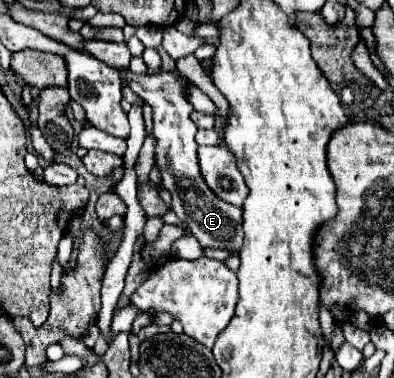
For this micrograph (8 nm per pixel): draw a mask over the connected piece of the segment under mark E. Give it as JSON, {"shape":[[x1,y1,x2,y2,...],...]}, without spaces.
{"shape":[[122,69,122,79,126,85,144,99,154,109,154,137,156,137,156,165,162,169,162,187,172,193,172,209,180,223,190,229,190,233,200,241,202,247,228,249,238,253,242,247,242,207,222,201,206,185,200,165,198,165,198,143,196,125,190,119,194,111,188,101,190,81,180,71,162,71,158,75,136,75,130,69]]}

